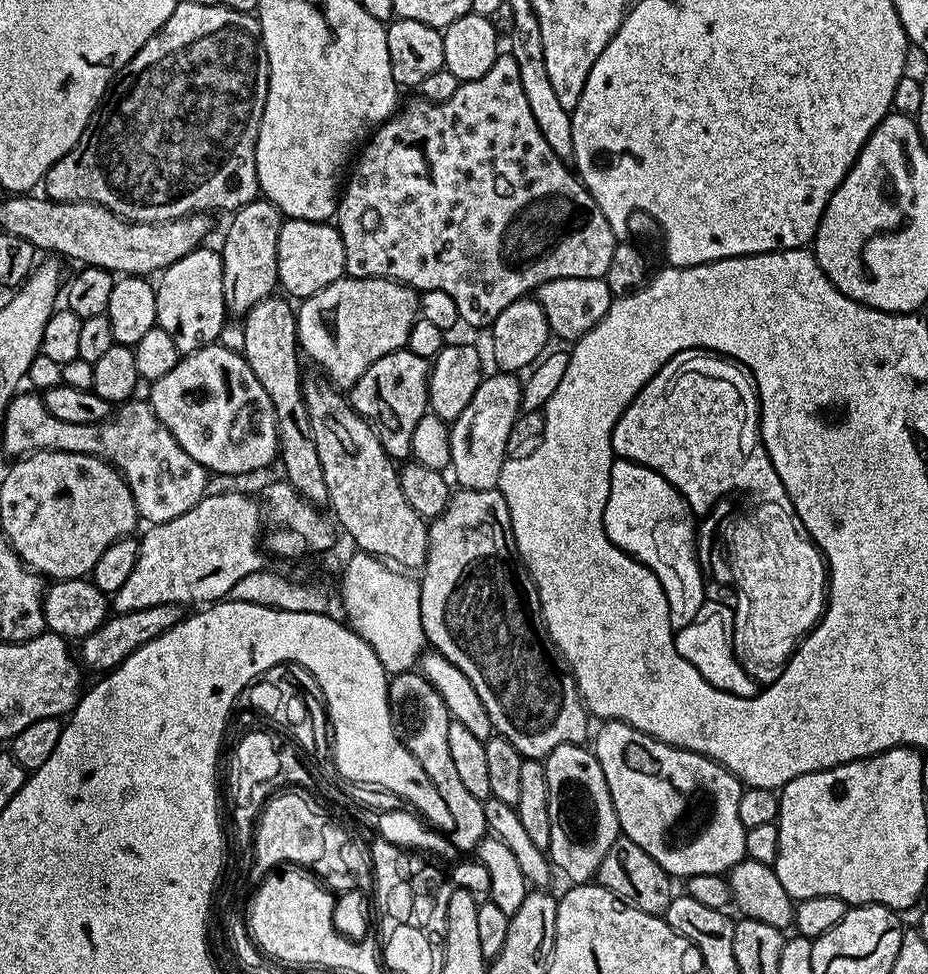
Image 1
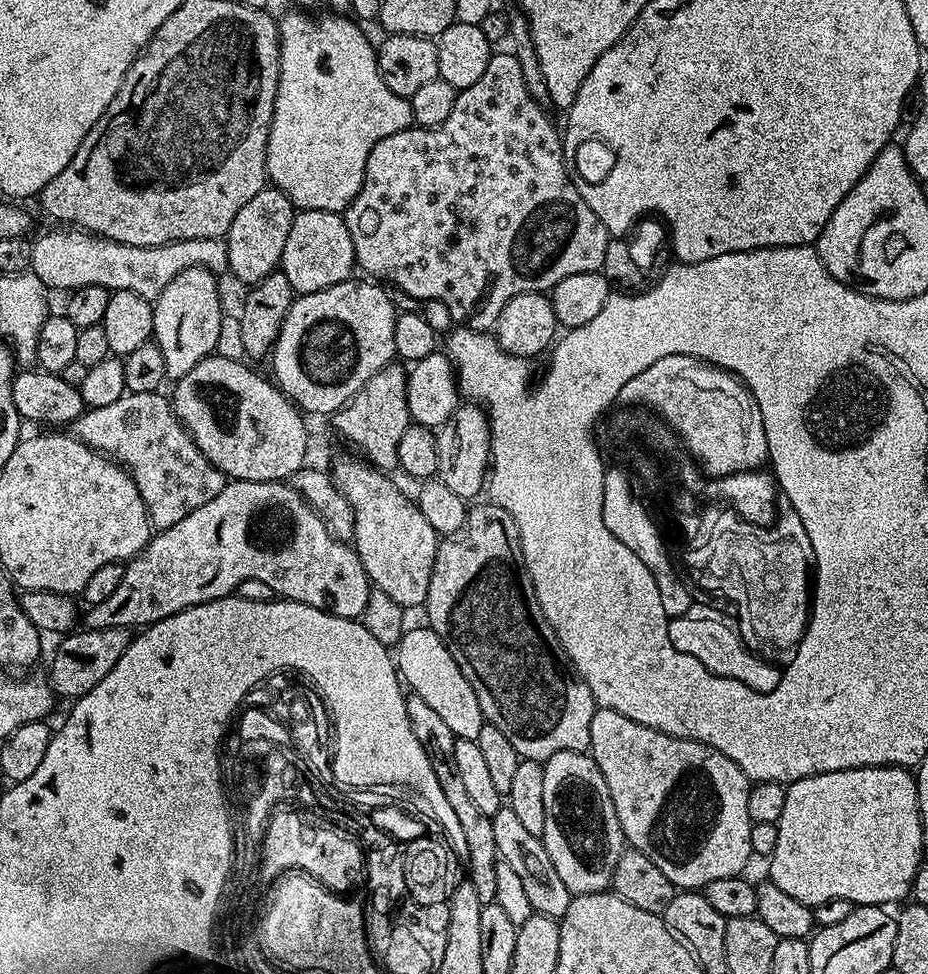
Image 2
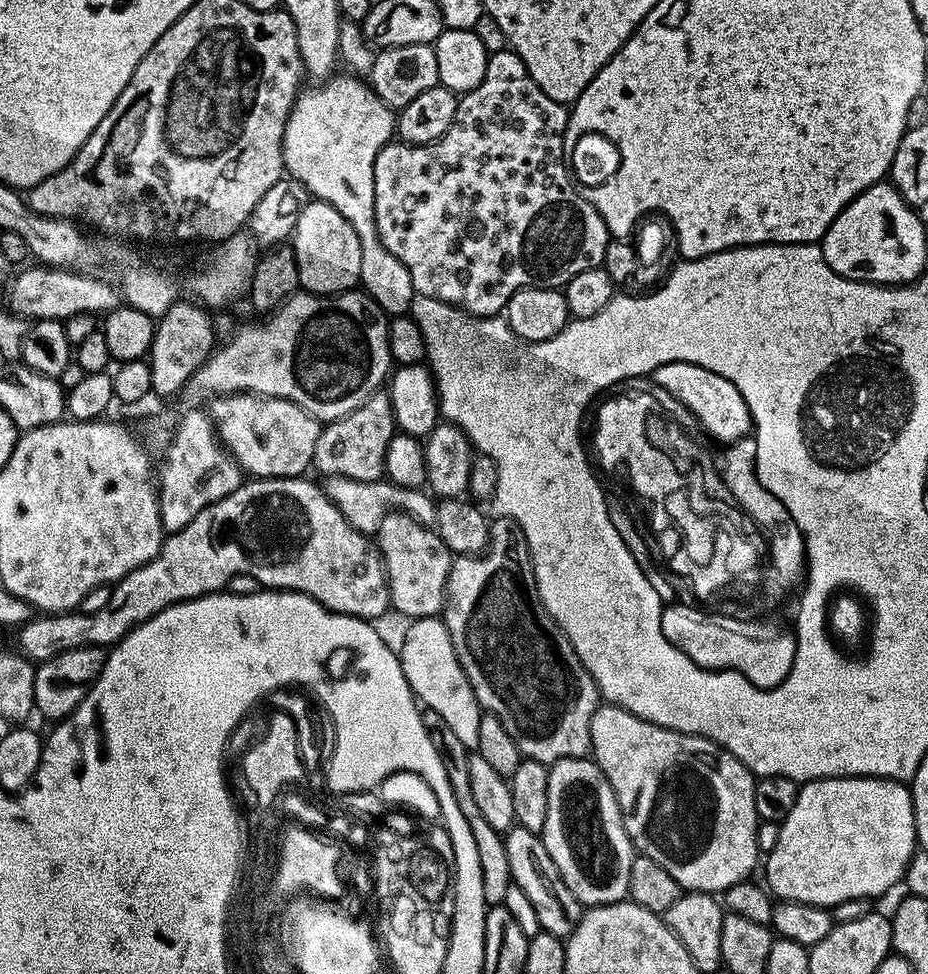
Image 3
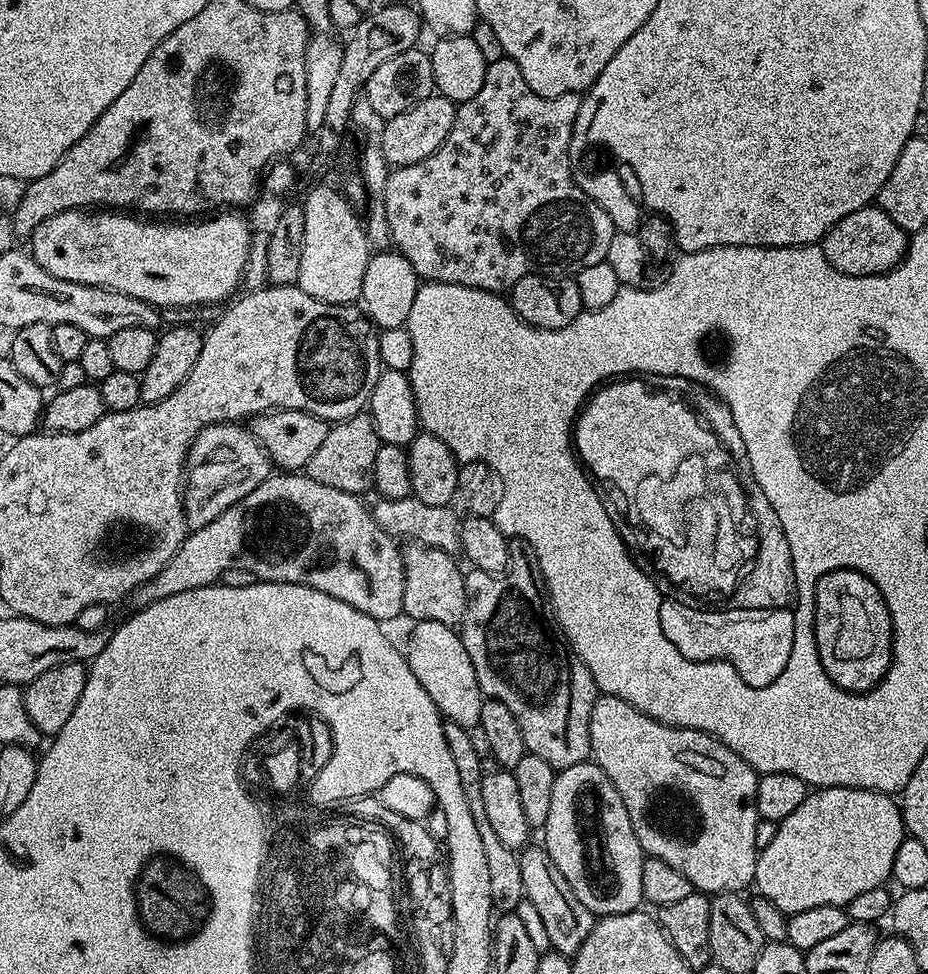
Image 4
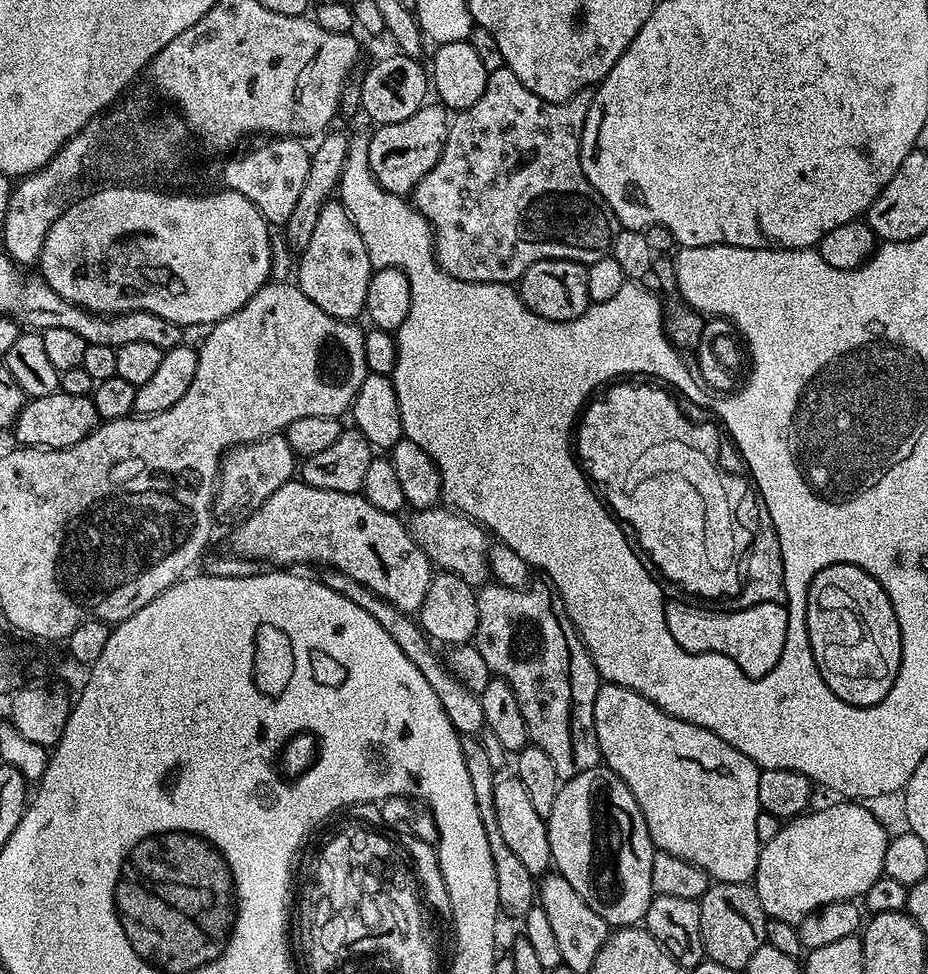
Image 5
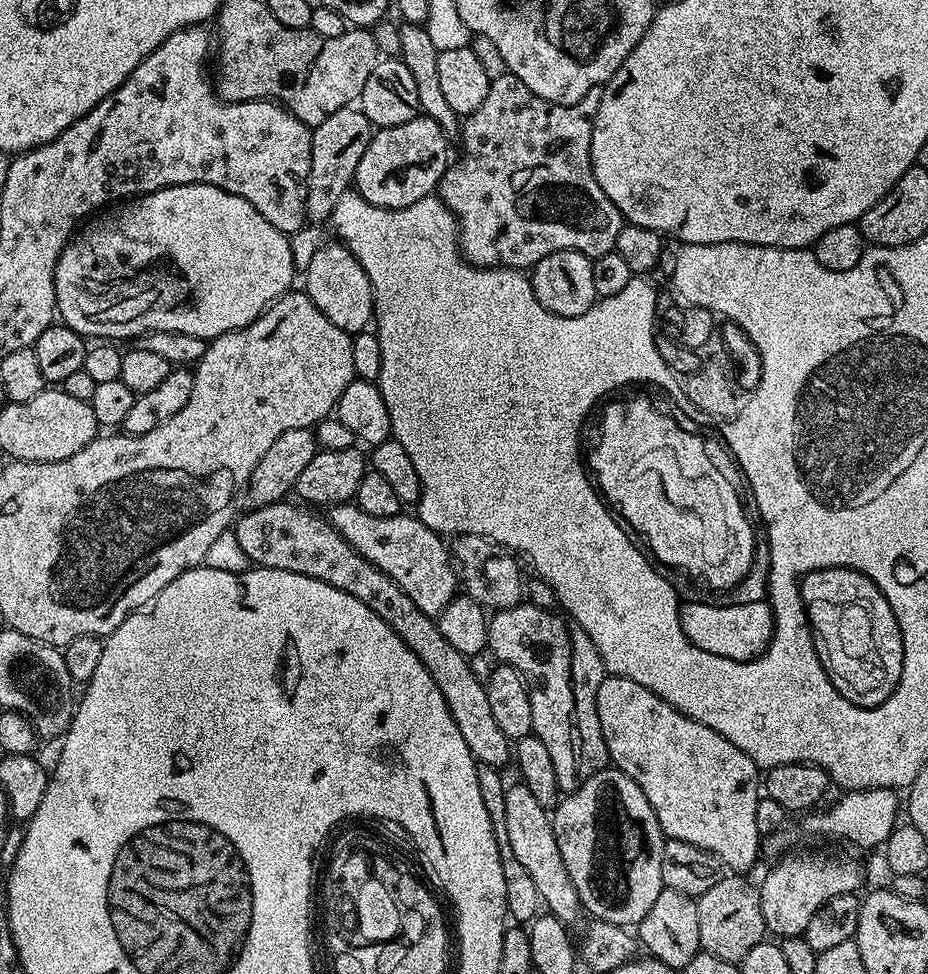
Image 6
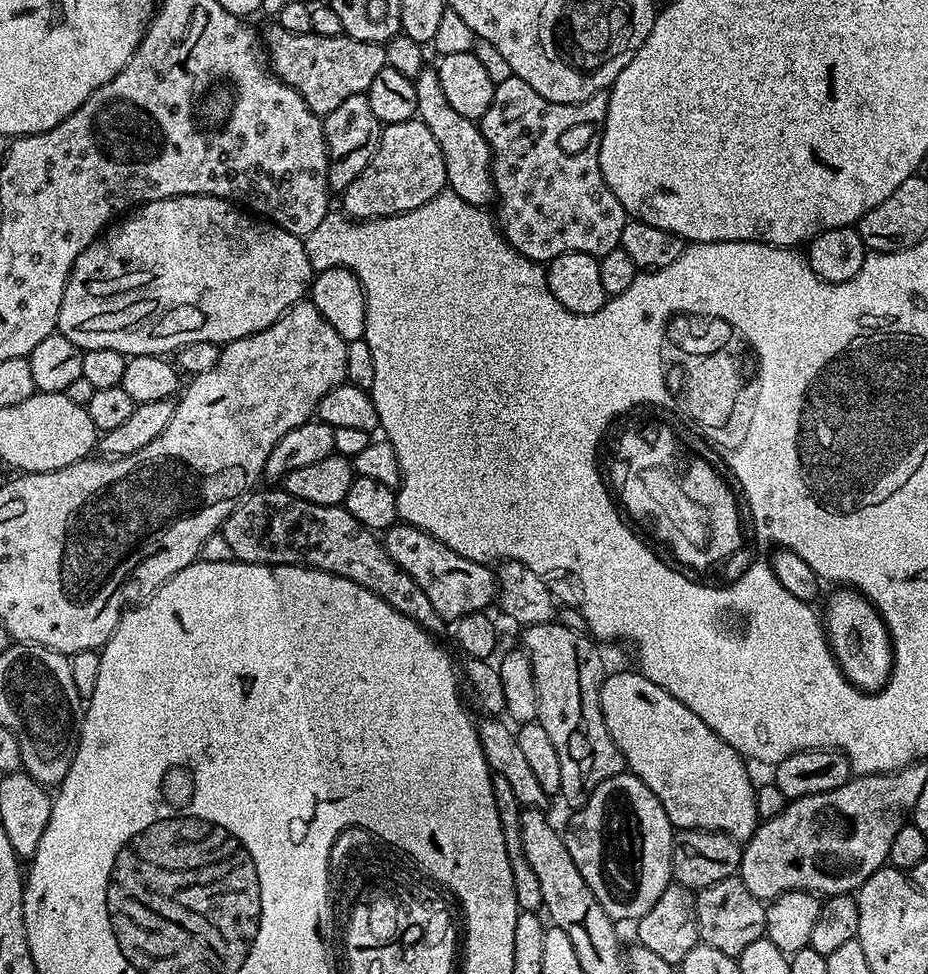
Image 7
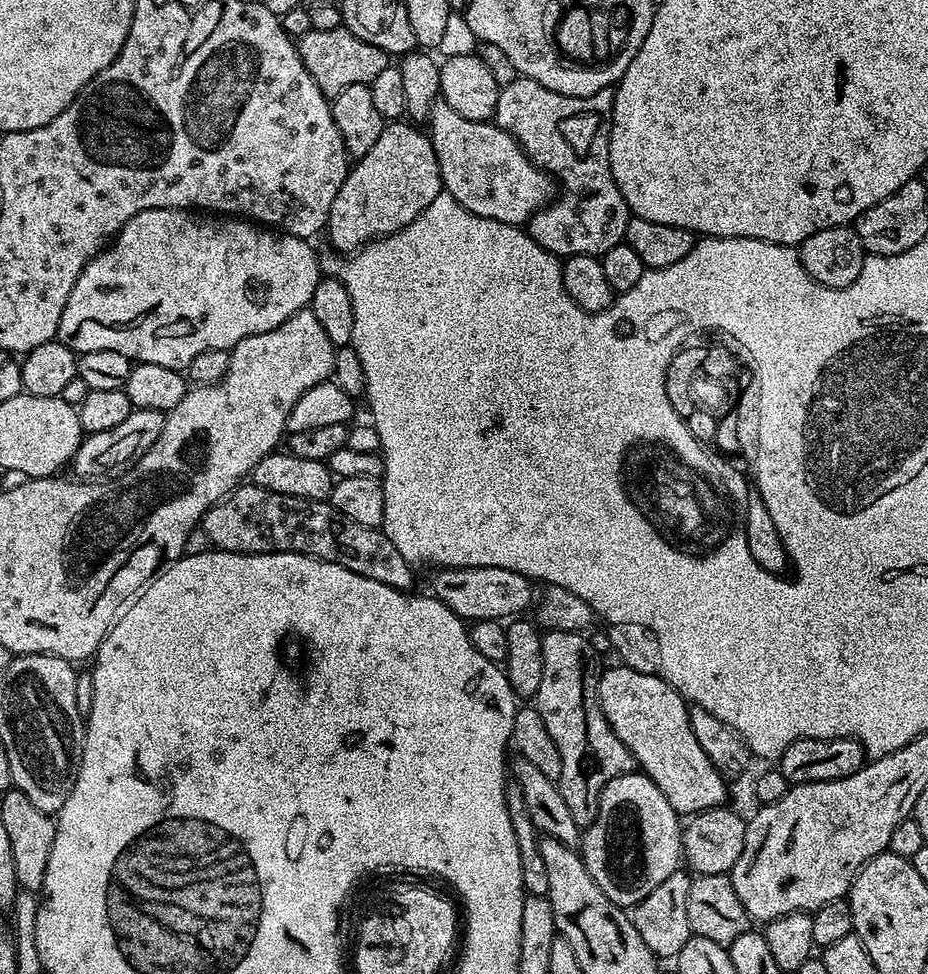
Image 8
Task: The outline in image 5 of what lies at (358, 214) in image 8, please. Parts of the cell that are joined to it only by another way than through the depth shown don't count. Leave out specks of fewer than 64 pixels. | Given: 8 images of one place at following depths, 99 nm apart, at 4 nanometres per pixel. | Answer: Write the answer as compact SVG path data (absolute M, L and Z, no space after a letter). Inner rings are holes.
M439 102L425 103L410 118L402 118L402 122L381 124L368 138L368 165L372 176L382 186L382 190L393 192L396 196L407 197L416 188L420 179L440 160L442 150L446 146L449 109Z

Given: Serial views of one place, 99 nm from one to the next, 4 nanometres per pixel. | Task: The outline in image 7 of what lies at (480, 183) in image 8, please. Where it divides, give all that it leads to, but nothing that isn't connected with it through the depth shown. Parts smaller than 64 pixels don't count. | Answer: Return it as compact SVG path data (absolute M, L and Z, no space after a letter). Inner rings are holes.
M435 67L425 68L414 77L416 86L416 116L434 134L434 142L438 142L438 150L442 150L442 162L446 162L447 187L458 198L471 204L488 206L493 203L492 187L492 152L484 135L480 133L480 125L470 118L462 118L450 102L446 102L446 94L442 91L442 82L438 82Z

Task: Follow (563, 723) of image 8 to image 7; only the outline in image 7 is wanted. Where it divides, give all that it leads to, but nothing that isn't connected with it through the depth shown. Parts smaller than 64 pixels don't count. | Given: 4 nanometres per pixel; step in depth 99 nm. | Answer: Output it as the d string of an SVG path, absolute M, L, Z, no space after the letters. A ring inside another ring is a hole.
M555 622L551 624L529 624L523 629L523 632L522 647L534 666L534 682L538 686L538 714L536 720L542 726L542 730L546 730L546 734L550 734L550 742L554 742L554 750L558 750L558 762L562 762L560 796L562 800L569 804L569 809L582 808L592 793L590 786L588 786L590 778L584 778L582 770L578 770L578 766L570 760L570 758L578 756L580 752L566 752L566 748L584 748L584 744L590 742L588 728L586 728L586 718L584 718L584 696L582 696L582 688L580 688L582 670L578 670L578 662L574 658L574 644L572 644L575 636L568 634L566 626Z

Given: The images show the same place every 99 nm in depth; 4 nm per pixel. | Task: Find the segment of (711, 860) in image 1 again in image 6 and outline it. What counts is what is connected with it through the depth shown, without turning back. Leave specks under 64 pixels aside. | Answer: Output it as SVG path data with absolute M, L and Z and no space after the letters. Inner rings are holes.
M605 675L598 686L596 709L609 761L631 780L638 782L667 839L690 842L702 850L713 852L725 869L736 874L743 873L743 868L755 862L762 843L754 819L762 795L762 776L749 756L742 754L734 742L726 742L722 734L710 730L710 726L702 726L702 722L686 718L674 710L670 702L646 690L646 686L638 686L638 682L630 678Z

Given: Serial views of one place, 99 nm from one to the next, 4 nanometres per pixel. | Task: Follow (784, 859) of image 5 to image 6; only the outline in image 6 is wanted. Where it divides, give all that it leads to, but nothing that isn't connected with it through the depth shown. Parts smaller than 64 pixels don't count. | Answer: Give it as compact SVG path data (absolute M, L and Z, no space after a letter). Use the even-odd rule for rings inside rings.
M796 852L785 860L780 860L764 876L764 884L759 885L762 902L762 918L765 929L773 937L803 936L806 925L810 923L810 914L830 898L838 894L856 892L860 884L860 864L856 860L835 860L832 856L815 856L812 852Z

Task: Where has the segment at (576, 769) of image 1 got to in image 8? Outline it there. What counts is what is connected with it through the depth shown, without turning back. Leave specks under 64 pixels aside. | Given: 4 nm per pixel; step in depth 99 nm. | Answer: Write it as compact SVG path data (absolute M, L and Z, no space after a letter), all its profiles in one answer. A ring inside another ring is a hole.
M639 770L627 772L625 776L614 778L605 786L600 795L598 814L589 828L583 829L582 839L578 845L580 857L584 859L586 870L594 882L617 906L625 910L636 907L650 890L670 878L682 864L682 820L672 809L670 802L666 802L666 794L654 786L649 776Z

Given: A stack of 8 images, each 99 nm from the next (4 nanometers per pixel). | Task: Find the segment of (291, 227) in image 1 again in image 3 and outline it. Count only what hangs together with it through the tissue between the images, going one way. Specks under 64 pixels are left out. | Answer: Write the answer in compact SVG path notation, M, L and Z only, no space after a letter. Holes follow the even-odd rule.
M315 198L309 199L308 204L298 214L298 222L290 237L290 247L294 250L294 258L298 262L300 288L305 293L331 296L355 289L360 284L360 276L364 273L360 239L354 226L346 222L346 218L342 218L342 214L334 210L334 206Z

